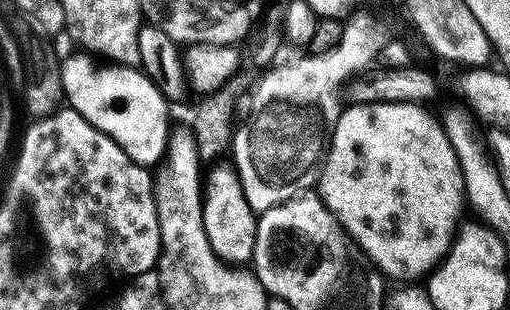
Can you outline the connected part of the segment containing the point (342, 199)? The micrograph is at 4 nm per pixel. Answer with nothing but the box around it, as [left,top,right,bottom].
[319,103,466,281]

